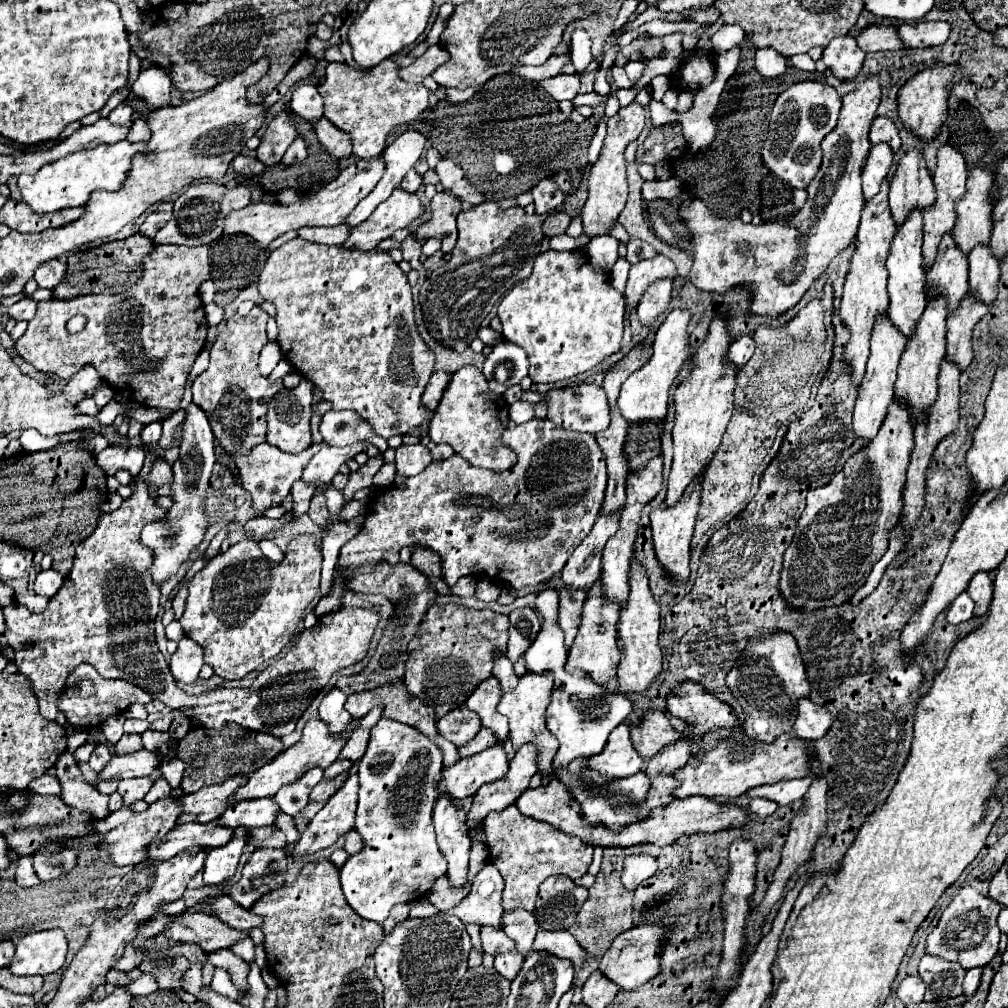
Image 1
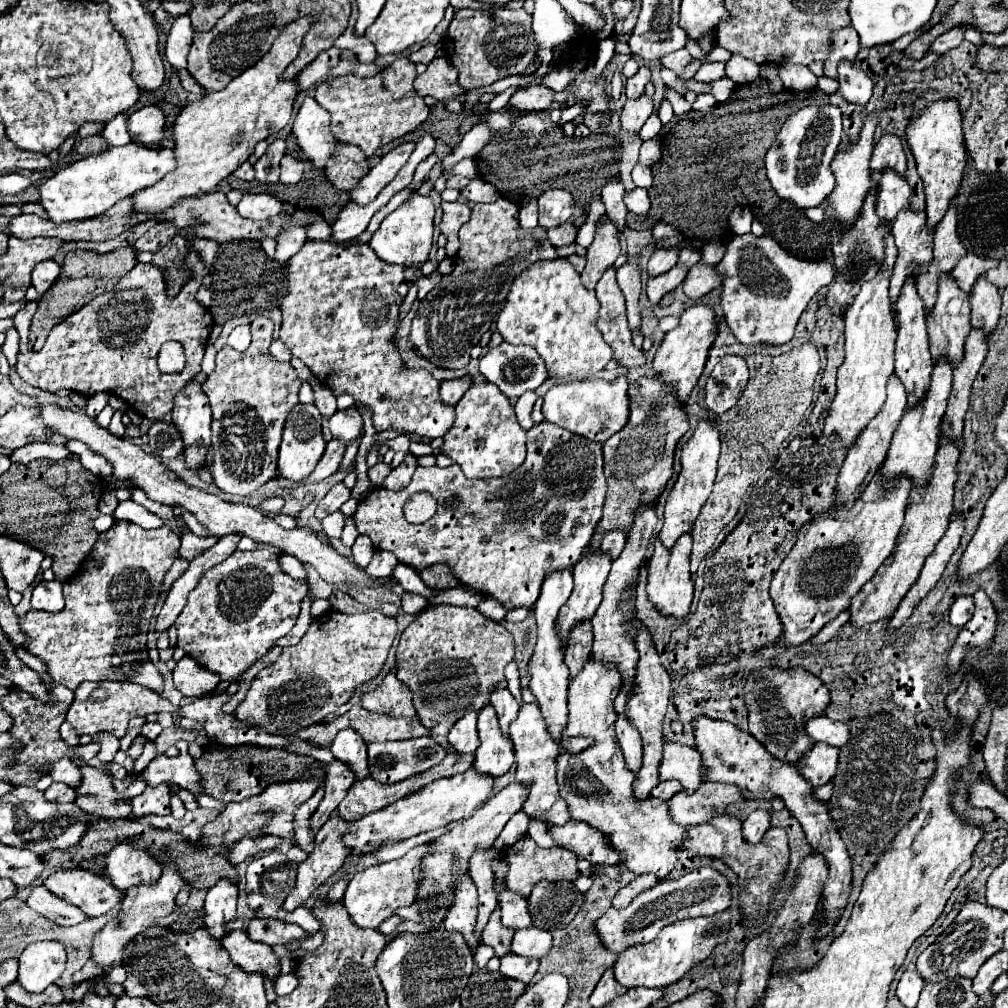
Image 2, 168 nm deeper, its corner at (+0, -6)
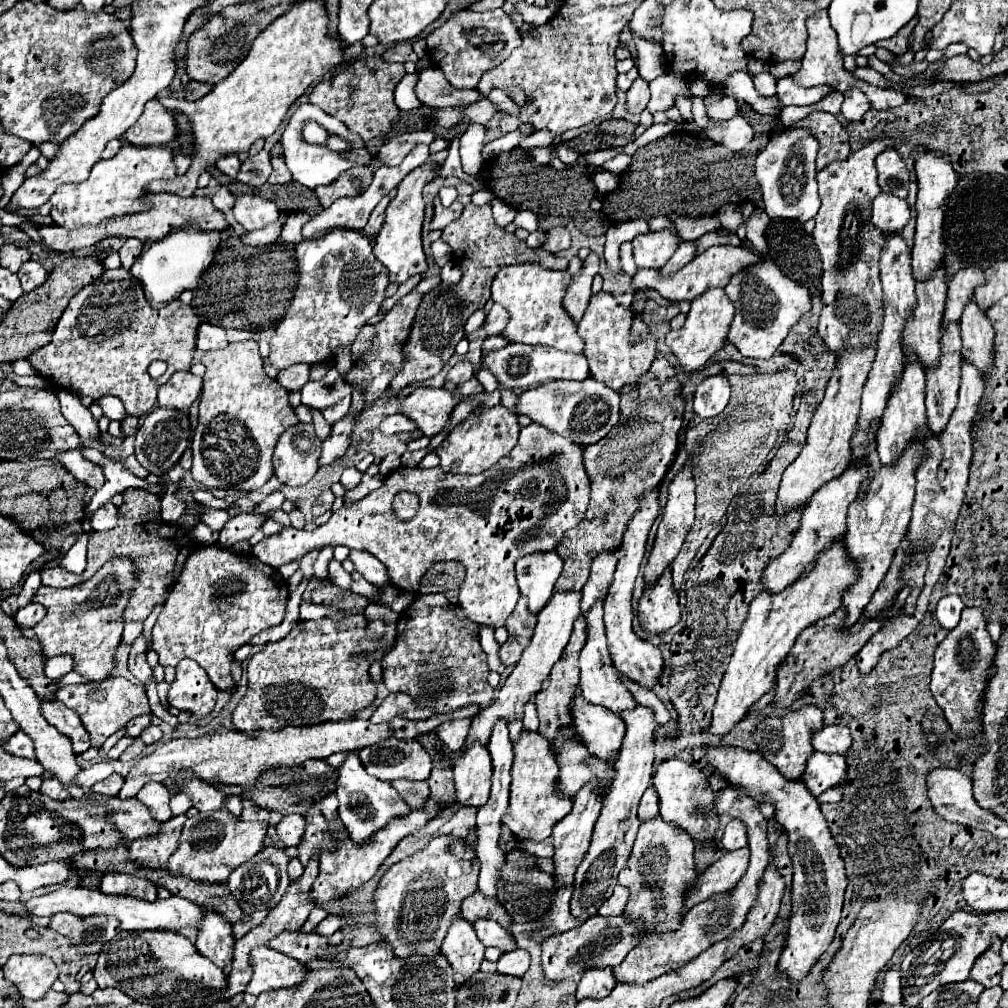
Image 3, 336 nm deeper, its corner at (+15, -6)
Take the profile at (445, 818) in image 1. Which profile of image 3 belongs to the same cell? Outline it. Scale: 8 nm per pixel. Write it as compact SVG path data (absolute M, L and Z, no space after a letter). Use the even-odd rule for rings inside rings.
M457 918L443 940L443 954L453 966L453 978L457 988L463 986L479 970L485 958L485 946L477 938L473 926L467 920Z

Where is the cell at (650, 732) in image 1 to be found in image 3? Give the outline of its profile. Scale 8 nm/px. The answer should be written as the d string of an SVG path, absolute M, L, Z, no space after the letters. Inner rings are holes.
M665 760L659 764L657 774L653 776L653 786L659 794L661 818L665 822L673 822L683 828L695 842L713 842L719 828L719 816L713 814L715 794L701 770L683 760Z

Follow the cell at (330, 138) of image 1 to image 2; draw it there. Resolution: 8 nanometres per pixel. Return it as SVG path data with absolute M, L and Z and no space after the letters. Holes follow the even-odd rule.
M336 144L332 158L328 158L326 176L338 190L352 190L354 184L368 172L368 162L360 148L350 144Z

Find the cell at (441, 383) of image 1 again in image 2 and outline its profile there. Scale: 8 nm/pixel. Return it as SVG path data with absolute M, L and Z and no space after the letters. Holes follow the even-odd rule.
M468 376L458 378L458 380L444 380L440 384L440 398L442 398L442 402L448 404L448 406L454 406L464 396L464 392L470 388L470 384L472 384L472 380Z

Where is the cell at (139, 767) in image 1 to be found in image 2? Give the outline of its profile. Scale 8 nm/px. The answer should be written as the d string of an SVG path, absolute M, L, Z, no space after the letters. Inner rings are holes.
M178 740L178 750L180 754L176 758L168 758L164 754L156 756L138 774L138 778L148 786L158 786L166 782L186 788L192 794L200 794L200 774L194 770L194 760L188 754L188 744L184 740Z

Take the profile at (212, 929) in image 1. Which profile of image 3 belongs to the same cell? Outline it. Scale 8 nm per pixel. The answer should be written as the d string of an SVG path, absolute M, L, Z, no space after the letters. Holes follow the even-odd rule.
M259 946L251 952L253 962L253 978L247 986L247 994L259 996L267 990L293 988L301 984L309 972L307 964L301 964L277 950L267 946Z

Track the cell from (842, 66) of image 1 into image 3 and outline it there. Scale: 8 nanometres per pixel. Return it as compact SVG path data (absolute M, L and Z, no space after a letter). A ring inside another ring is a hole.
M851 88L851 90L845 92L845 100L843 100L843 106L841 106L841 114L849 122L859 122L869 108L871 108L871 102L867 100L867 96L861 90Z

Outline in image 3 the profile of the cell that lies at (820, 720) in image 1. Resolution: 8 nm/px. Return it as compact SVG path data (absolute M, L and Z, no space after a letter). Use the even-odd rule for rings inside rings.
M823 726L813 734L813 748L825 754L847 754L851 742L851 730L845 726Z

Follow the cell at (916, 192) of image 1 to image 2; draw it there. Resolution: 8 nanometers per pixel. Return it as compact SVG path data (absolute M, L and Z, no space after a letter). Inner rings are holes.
M902 210L892 222L892 236L896 240L898 258L890 280L890 298L896 304L900 288L908 276L916 276L920 266L932 260L934 234L926 224L926 210Z

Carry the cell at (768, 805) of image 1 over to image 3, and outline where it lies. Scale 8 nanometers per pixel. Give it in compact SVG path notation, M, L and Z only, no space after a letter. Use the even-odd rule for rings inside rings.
M731 820L725 826L725 834L721 838L725 850L739 850L747 846L747 828L739 820Z

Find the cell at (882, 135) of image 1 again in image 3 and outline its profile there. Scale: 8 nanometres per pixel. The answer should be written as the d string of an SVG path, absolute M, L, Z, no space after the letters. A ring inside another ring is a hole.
M885 150L877 156L877 172L879 186L883 192L893 194L897 198L907 198L911 174L903 162L903 158L895 150Z

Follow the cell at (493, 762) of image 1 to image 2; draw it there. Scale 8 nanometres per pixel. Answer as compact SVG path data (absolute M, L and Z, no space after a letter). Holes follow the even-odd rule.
M472 768L462 774L450 776L450 778L440 778L436 782L424 786L416 794L412 794L408 798L400 798L398 802L356 820L350 826L348 834L344 836L344 844L348 848L352 848L354 856L358 856L358 854L372 852L372 848L380 842L404 840L404 838L410 838L410 836L426 832L426 830L442 828L448 822L468 818L474 814L474 810L480 804L484 804L490 798L492 786L494 786L494 778L484 778L484 774L476 774L476 770L472 770Z

